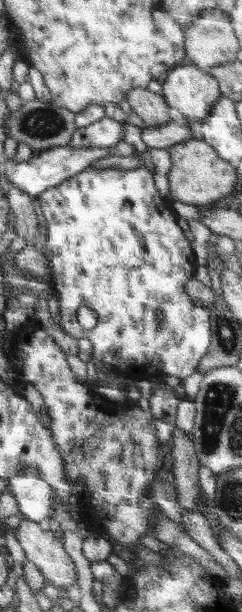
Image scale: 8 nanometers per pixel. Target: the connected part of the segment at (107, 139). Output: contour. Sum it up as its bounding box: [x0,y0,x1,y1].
[68,116,123,149]

